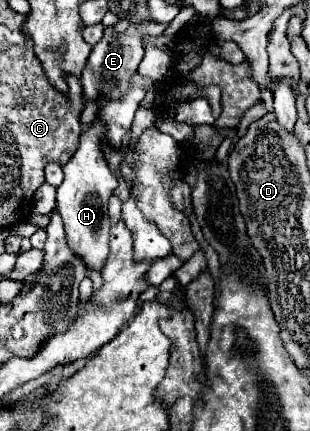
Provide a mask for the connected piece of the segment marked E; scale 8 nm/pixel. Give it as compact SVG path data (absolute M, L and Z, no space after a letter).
M119 20L113 28L105 28L105 36L99 44L93 46L93 52L89 56L87 68L83 72L83 88L85 88L85 100L89 102L87 108L81 114L81 126L87 128L93 124L97 116L97 108L103 108L109 100L117 100L123 96L129 88L131 76L137 70L139 62L143 60L143 48L141 48L141 36L143 34L163 34L167 30L165 24L159 22L145 22L145 24L133 24L129 20Z

